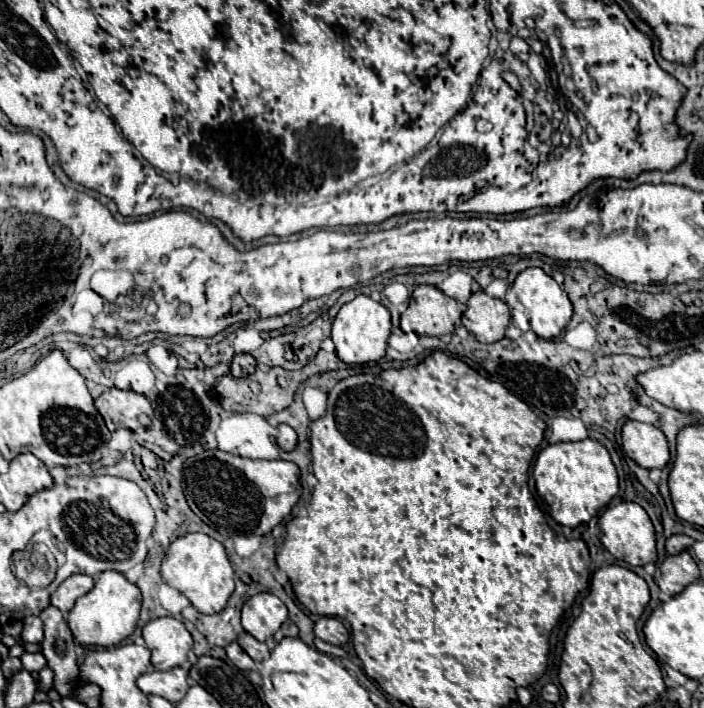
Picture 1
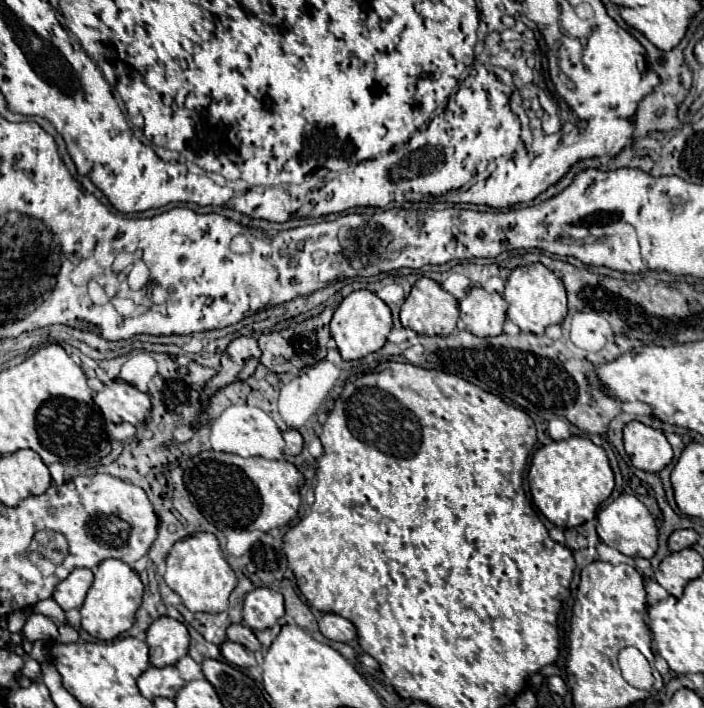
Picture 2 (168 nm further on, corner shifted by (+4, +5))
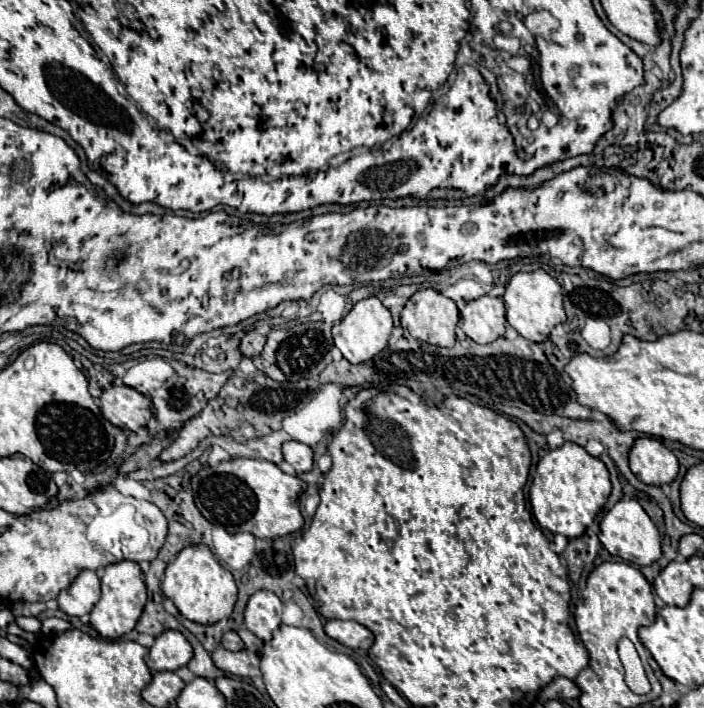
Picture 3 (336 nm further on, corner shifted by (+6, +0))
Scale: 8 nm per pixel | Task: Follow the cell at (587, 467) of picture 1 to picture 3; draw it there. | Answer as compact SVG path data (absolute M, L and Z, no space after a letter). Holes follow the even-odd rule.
M565 443L563 447L553 449L545 457L541 457L529 491L529 501L533 517L543 529L575 539L581 537L585 529L593 523L595 515L607 503L609 493L611 481L605 463L591 457L581 445Z

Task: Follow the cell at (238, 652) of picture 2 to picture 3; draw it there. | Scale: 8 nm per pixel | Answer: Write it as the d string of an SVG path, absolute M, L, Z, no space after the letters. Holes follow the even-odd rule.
M217 647L211 653L211 659L215 663L215 667L219 667L223 673L233 675L233 677L245 677L245 679L253 679L259 677L259 657L257 653L243 649L243 651L227 651L225 647Z

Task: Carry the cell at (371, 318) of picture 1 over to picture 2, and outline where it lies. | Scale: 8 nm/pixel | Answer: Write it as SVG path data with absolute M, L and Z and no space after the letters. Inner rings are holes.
M357 290L357 292L351 292L347 298L343 298L339 308L335 310L331 318L331 336L343 360L359 360L385 346L391 326L393 326L393 320L391 320L389 306L373 292Z

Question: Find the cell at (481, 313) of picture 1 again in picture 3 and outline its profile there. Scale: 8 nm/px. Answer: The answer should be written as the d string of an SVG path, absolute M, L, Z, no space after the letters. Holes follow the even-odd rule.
M483 295L465 305L459 321L475 343L491 343L505 335L505 305L499 297Z

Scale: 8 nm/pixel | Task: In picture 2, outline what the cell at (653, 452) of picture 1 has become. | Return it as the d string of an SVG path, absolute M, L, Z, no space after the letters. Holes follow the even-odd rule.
M629 422L623 428L625 452L635 468L645 472L659 472L673 460L673 450L661 430L645 426L643 422Z

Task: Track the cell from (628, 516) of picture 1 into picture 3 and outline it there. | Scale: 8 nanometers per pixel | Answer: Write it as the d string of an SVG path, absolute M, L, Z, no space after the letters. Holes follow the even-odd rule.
M621 499L619 503L615 503L605 513L605 517L601 519L599 541L603 543L603 547L611 555L621 557L627 563L651 565L651 563L655 563L661 557L661 537L659 537L659 531L657 531L657 527L649 519L649 515L643 511L643 507L635 499Z

